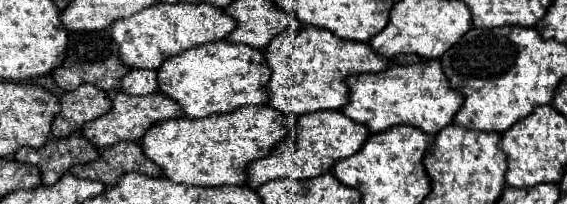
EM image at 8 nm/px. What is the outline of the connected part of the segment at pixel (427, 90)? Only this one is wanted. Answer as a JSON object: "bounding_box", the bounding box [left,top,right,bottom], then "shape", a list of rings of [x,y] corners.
{"bounding_box":[342,60,464,134],"shape":[[[422,60],[414,66],[390,66],[384,72],[378,74],[360,74],[360,76],[350,76],[348,80],[350,86],[350,104],[342,108],[342,112],[352,118],[354,122],[366,124],[370,132],[380,132],[386,130],[390,126],[396,124],[408,124],[408,126],[416,126],[422,128],[428,134],[440,132],[440,128],[446,128],[448,124],[452,124],[456,112],[460,110],[464,98],[460,96],[460,92],[456,92],[450,84],[448,78],[444,76],[444,70],[440,68],[440,60]]]}

